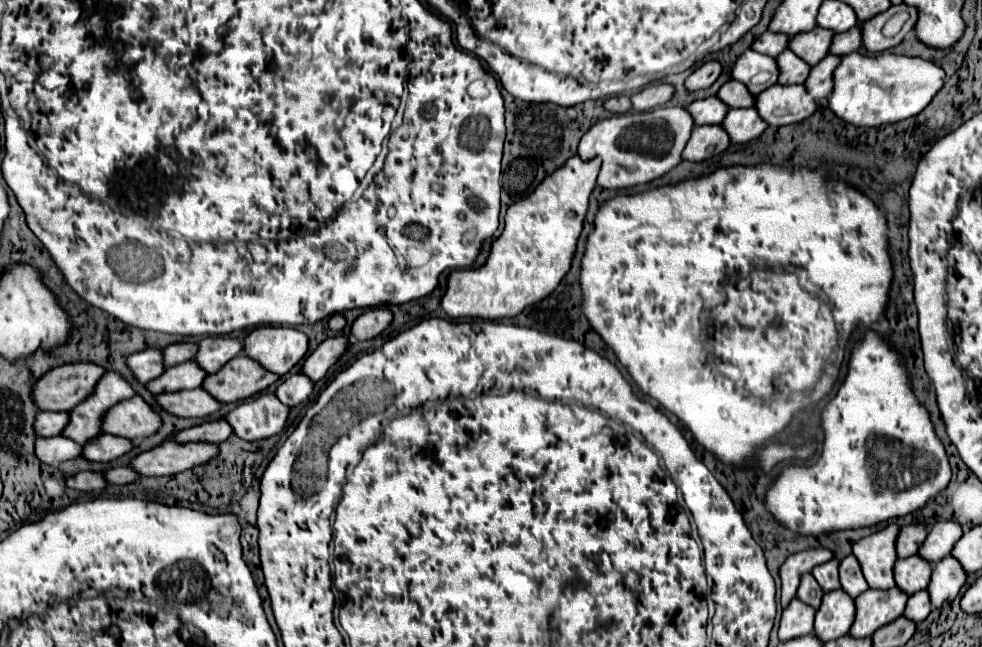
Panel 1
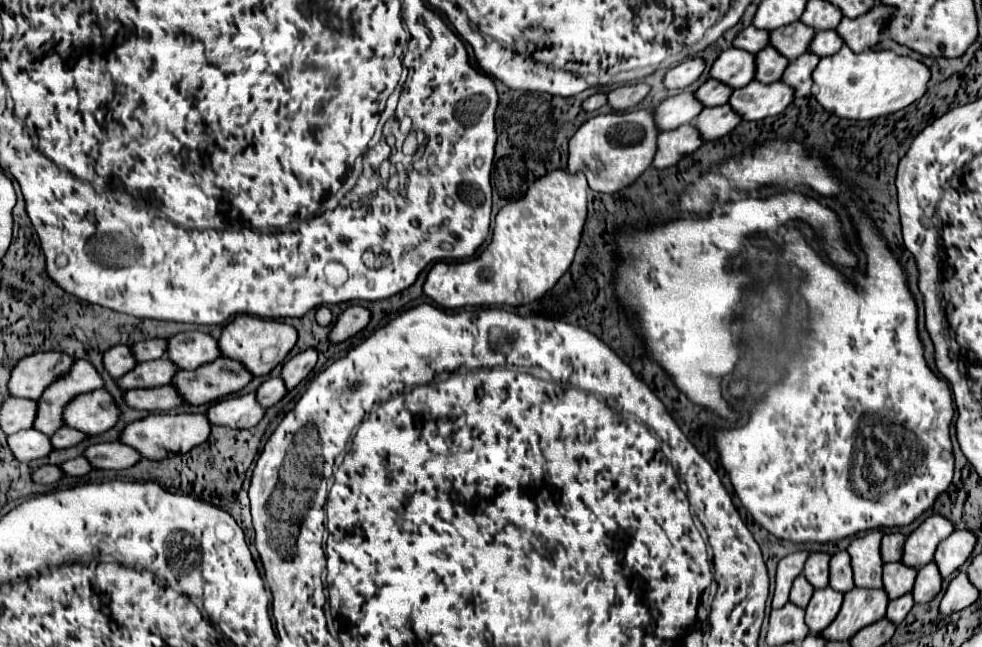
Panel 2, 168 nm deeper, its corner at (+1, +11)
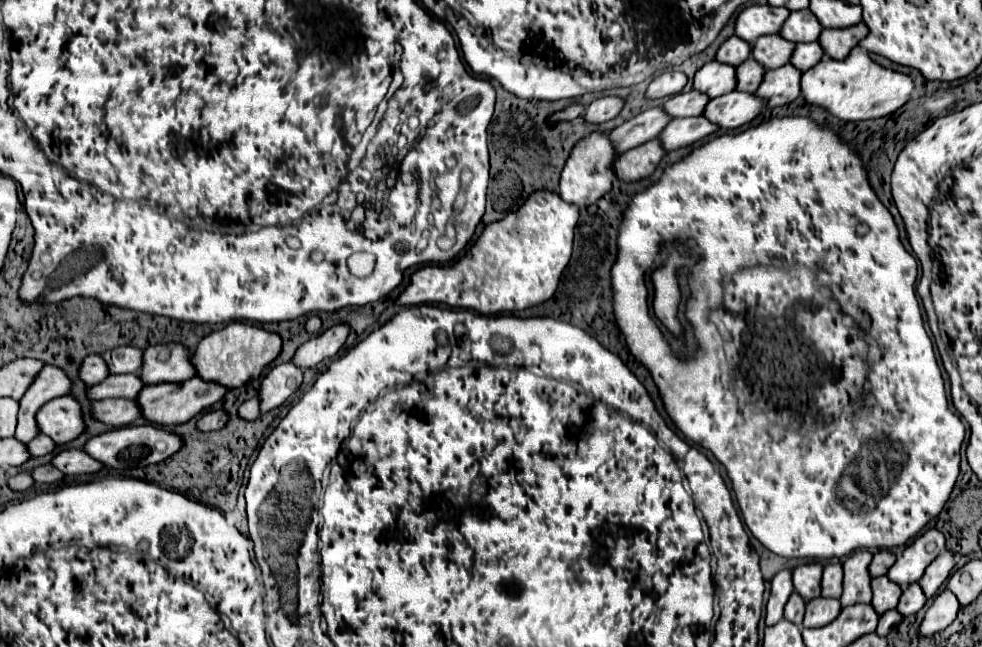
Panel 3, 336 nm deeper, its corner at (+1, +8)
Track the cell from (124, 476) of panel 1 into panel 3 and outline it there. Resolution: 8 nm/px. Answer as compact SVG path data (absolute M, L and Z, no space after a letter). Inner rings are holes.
M44 464L44 466L36 466L32 472L30 472L30 476L32 476L32 480L36 482L36 484L52 484L52 482L56 482L56 480L60 480L64 474L62 472L58 472L56 468L52 468L52 464Z

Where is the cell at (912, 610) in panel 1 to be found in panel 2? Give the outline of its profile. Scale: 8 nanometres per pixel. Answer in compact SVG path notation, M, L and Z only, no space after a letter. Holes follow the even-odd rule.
M906 593L906 595L902 595L900 599L892 599L890 605L888 605L886 619L894 621L894 623L900 623L900 621L910 613L912 607L914 607L914 597L912 597L912 593Z

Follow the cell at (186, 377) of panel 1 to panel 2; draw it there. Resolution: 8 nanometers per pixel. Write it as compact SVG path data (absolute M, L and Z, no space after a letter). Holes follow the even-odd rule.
M168 357L156 361L144 361L138 363L136 369L120 377L120 387L126 391L138 387L162 387L162 385L170 385L176 373L178 373L178 365Z

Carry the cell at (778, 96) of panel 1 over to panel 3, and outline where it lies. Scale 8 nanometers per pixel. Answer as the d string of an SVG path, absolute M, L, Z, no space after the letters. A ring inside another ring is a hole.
M734 90L720 98L712 98L706 104L702 116L724 130L734 130L754 120L762 108L764 100L756 98L754 94Z

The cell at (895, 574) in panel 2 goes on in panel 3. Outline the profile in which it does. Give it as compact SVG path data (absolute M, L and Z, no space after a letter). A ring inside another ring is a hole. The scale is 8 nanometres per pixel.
M886 576L872 580L872 608L878 614L884 614L896 608L900 594L902 594L902 588L896 588L896 584L892 584Z

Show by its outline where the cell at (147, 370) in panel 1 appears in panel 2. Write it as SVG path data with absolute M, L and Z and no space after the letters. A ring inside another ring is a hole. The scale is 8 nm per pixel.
M116 345L104 353L104 367L112 377L122 377L136 367L136 357L130 345Z

